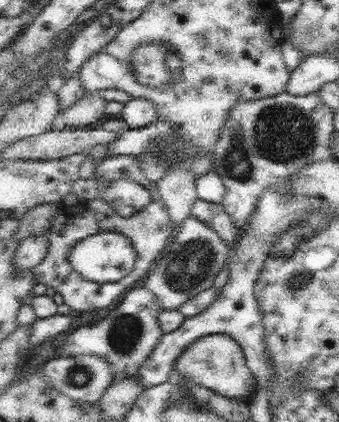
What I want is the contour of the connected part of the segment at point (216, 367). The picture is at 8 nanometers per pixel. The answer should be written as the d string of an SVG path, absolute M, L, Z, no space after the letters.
M226 333L205 335L203 339L190 345L178 359L176 373L182 373L193 384L201 384L215 391L243 402L250 402L257 393L258 377L251 369L246 351L234 336Z

